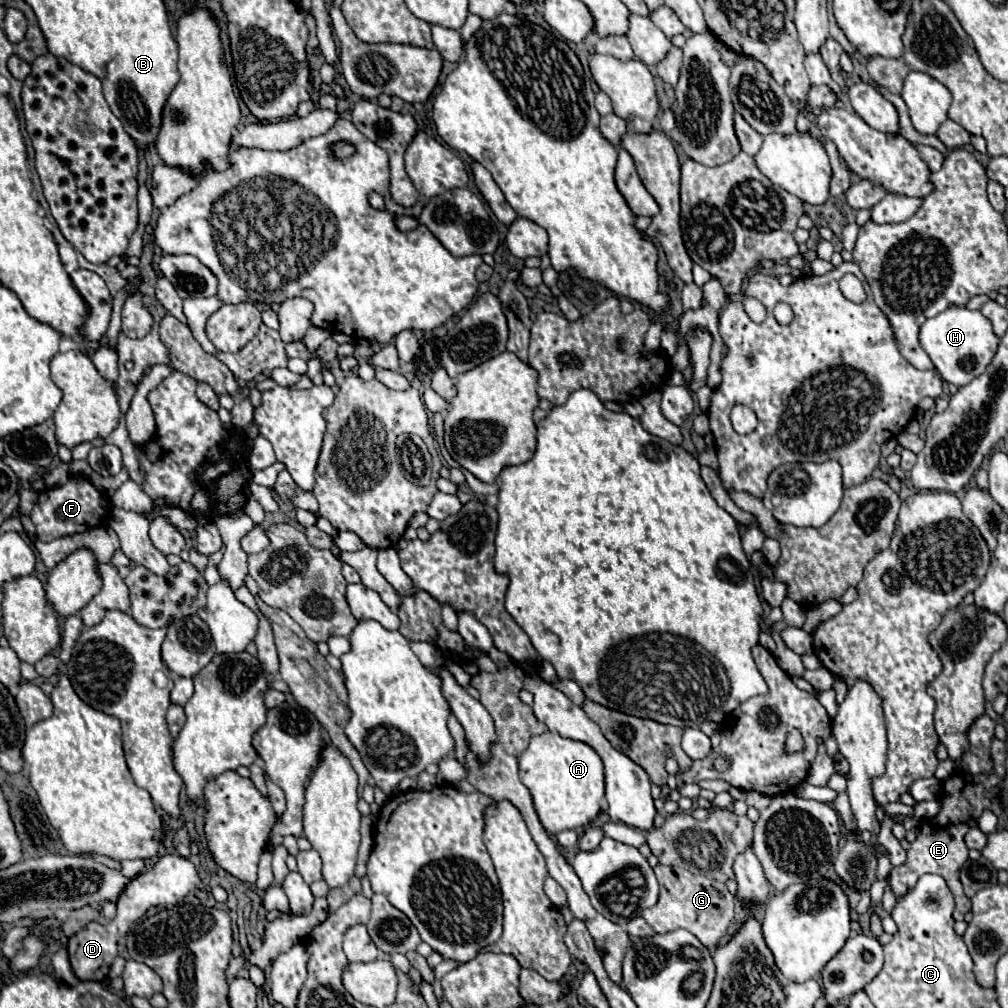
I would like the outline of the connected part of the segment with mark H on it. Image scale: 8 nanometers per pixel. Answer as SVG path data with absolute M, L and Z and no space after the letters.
M949 306L945 312L925 320L925 324L921 326L919 342L943 380L961 388L969 384L975 376L985 372L997 352L999 338L993 332L993 324L989 324L989 320L979 310Z

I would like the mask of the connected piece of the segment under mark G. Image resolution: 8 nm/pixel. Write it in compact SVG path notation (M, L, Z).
M657 864L653 870L659 880L661 894L659 894L659 902L653 908L641 912L643 918L649 922L649 926L659 934L685 928L691 934L695 934L703 946L707 946L709 950L715 948L721 942L721 938L727 934L727 928L733 920L735 898L731 896L727 886L723 882L709 880L707 876L695 876L689 870L677 866Z

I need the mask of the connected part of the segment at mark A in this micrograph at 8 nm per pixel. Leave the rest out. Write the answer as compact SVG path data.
M553 732L533 736L527 750L519 758L519 776L529 788L537 816L549 834L579 830L601 810L601 800L605 796L603 762L585 742L565 740Z

